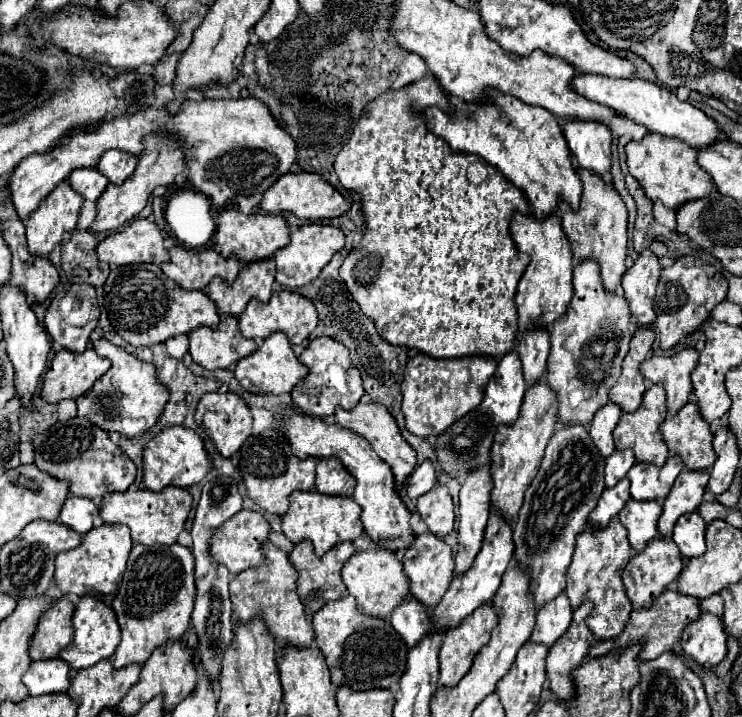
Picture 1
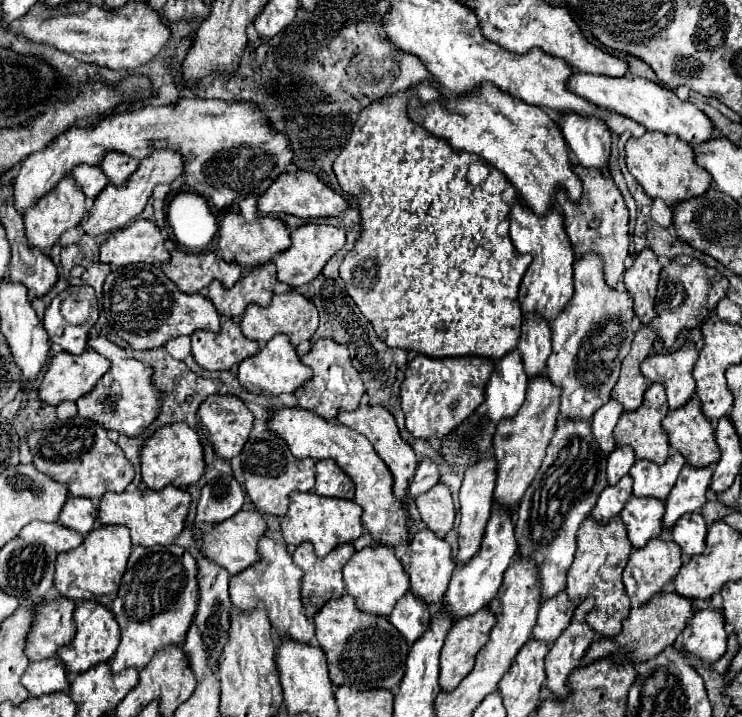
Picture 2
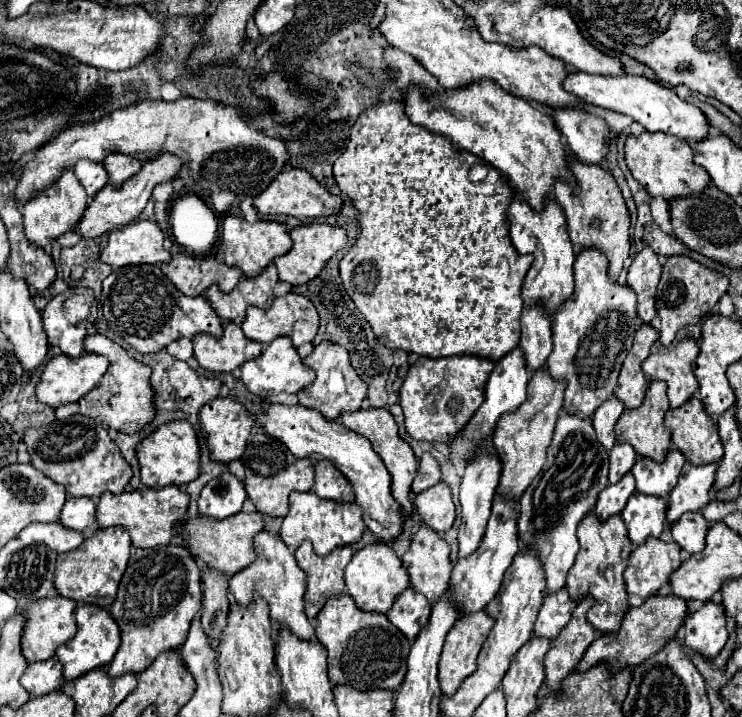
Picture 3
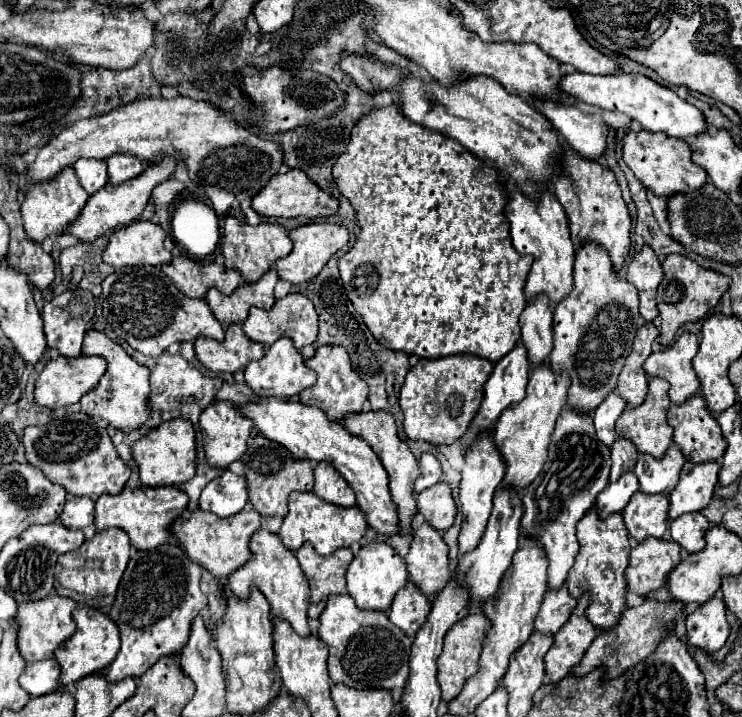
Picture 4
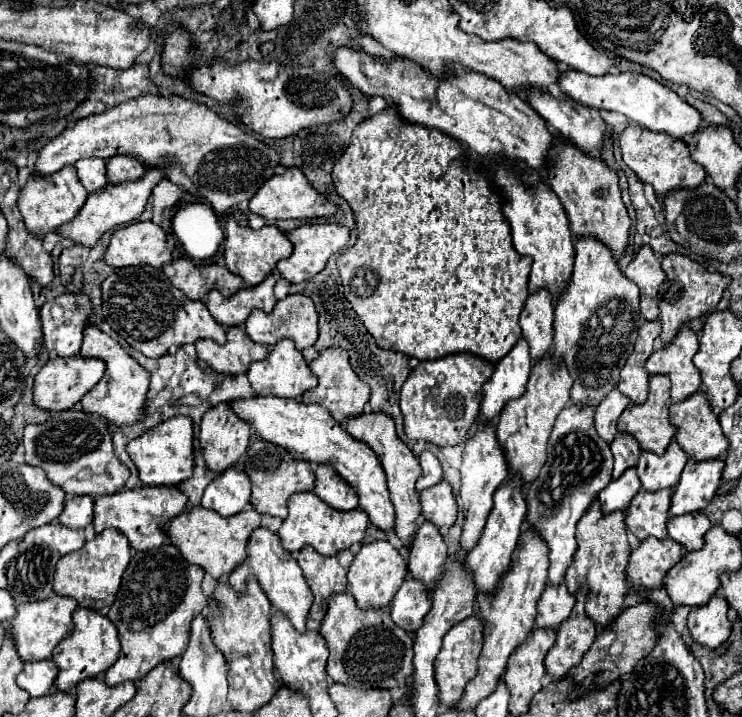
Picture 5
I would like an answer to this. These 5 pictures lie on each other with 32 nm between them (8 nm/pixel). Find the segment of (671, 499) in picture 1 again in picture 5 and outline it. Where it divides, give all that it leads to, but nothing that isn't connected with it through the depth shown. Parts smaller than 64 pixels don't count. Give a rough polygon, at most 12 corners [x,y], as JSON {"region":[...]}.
{"region":[[688,460],[670,516],[704,510],[718,490],[722,460]]}

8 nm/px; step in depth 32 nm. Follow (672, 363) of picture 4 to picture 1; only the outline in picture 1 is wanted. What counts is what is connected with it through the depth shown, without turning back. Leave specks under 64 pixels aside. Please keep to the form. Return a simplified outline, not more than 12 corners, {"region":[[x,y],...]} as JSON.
{"region":[[696,350],[640,364],[648,384],[666,392],[668,412],[692,394]]}

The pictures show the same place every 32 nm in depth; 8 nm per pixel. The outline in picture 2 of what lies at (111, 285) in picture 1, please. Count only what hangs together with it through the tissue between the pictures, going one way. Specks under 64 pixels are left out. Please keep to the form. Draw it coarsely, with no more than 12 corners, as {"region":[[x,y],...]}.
{"region":[[154,264],[114,268],[108,324],[134,350],[220,330],[200,292]]}

